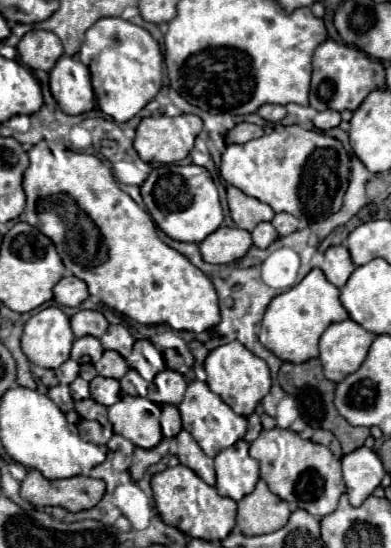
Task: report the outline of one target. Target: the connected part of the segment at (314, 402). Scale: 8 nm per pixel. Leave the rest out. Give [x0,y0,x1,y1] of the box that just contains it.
[279,359,369,453]

